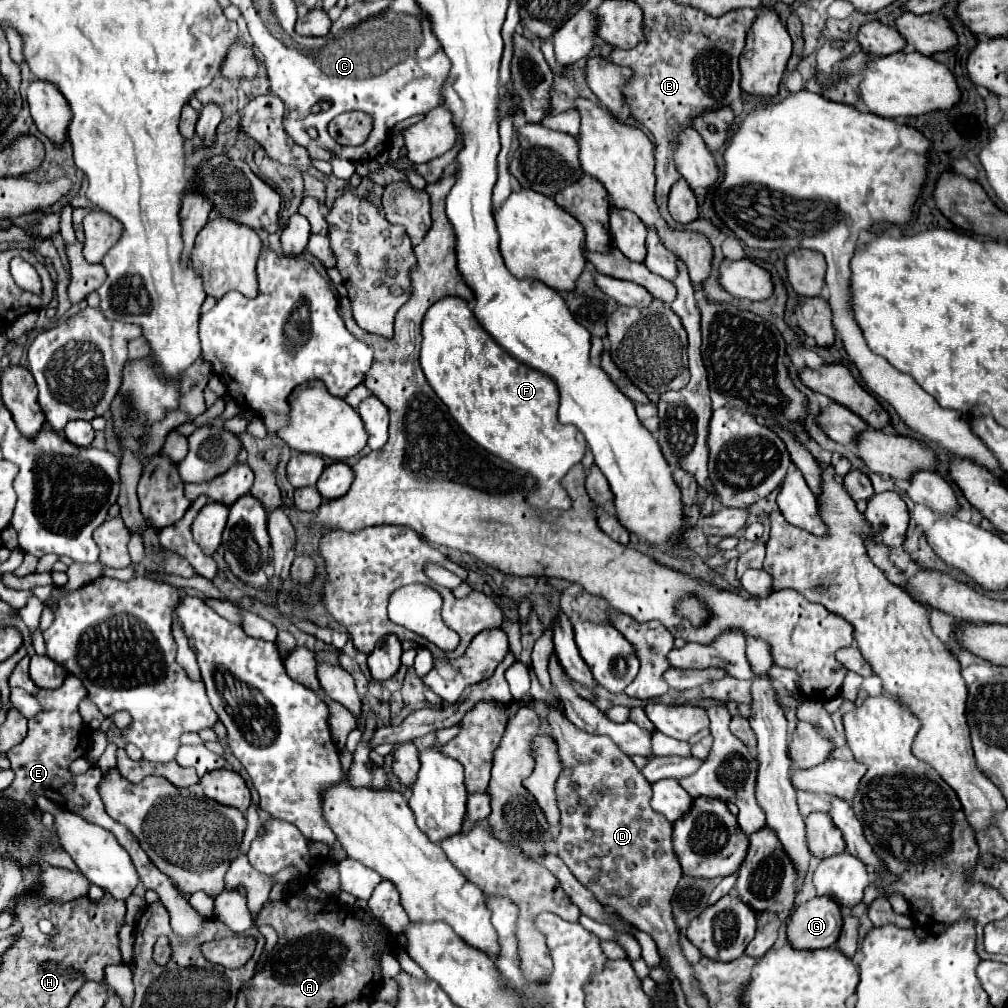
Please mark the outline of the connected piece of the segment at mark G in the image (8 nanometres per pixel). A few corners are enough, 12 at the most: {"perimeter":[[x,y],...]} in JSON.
{"perimeter":[[814,897],[794,909],[786,935],[796,949],[834,947],[840,905]]}

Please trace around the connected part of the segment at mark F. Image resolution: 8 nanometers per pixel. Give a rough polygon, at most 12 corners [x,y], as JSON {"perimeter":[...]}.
{"perimeter":[[460,297],[428,309],[422,371],[486,451],[534,475],[540,509],[586,439],[556,383]]}

